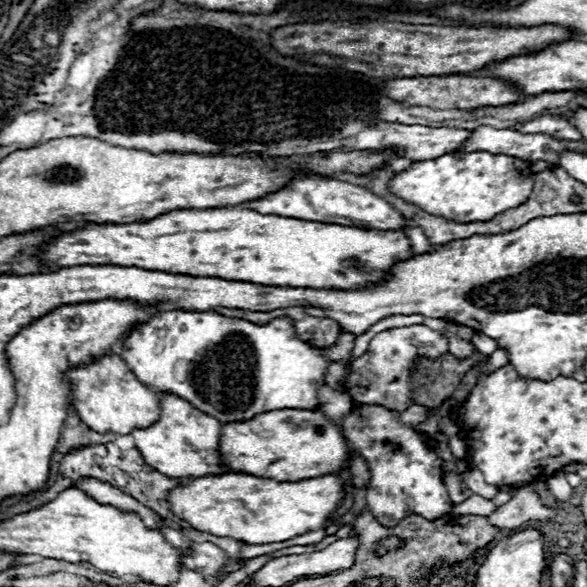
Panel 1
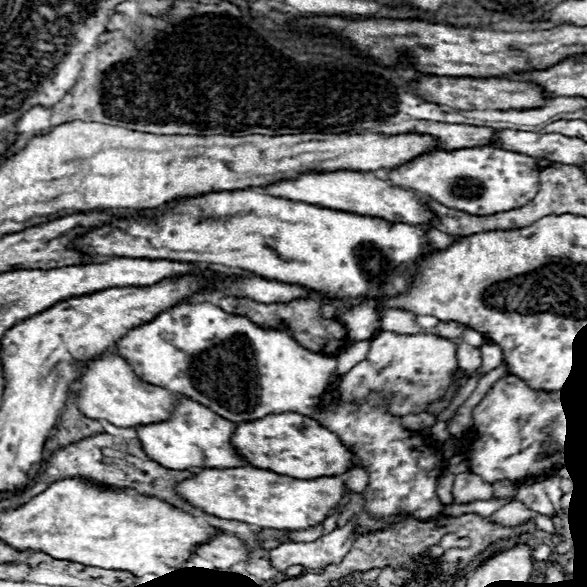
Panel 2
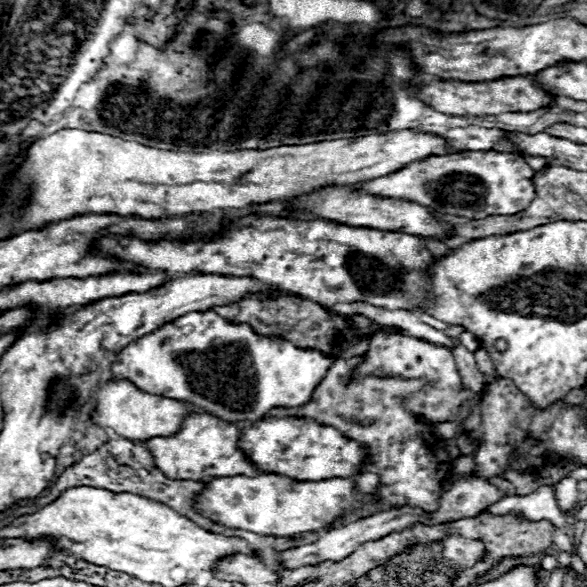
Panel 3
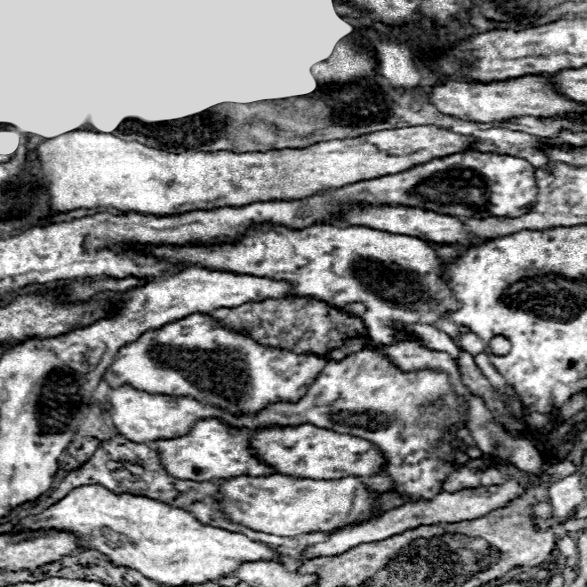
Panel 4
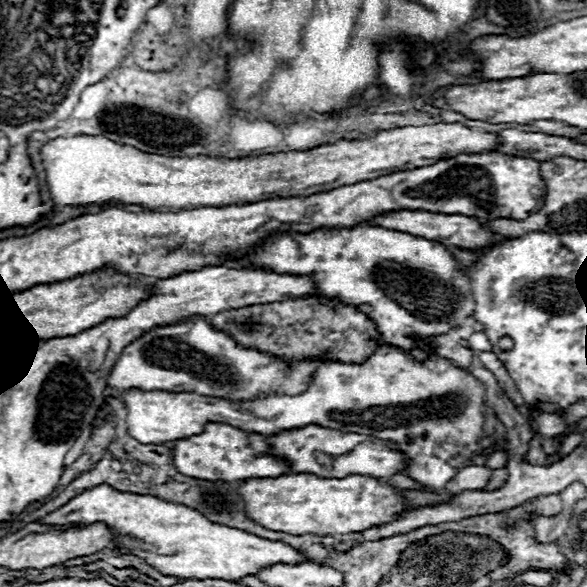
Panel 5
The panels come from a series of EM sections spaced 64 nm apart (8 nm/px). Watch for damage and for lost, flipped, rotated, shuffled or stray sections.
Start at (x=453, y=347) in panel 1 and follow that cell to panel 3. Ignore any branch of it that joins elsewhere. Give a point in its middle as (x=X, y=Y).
(x=475, y=380)

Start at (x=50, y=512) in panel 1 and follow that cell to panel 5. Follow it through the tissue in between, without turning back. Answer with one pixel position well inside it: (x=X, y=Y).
(x=178, y=541)

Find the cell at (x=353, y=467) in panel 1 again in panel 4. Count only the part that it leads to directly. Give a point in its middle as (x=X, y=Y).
(x=379, y=484)

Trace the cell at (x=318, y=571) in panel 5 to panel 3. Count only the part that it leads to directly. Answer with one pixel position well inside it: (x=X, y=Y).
(x=240, y=568)

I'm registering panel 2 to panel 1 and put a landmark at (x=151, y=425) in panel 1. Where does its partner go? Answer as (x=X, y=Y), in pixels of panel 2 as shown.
(x=150, y=416)

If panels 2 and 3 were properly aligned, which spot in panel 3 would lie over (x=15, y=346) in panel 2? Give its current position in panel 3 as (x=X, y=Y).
(x=15, y=364)

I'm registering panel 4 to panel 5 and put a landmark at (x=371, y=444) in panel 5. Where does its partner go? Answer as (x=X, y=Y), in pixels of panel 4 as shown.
(x=365, y=445)

